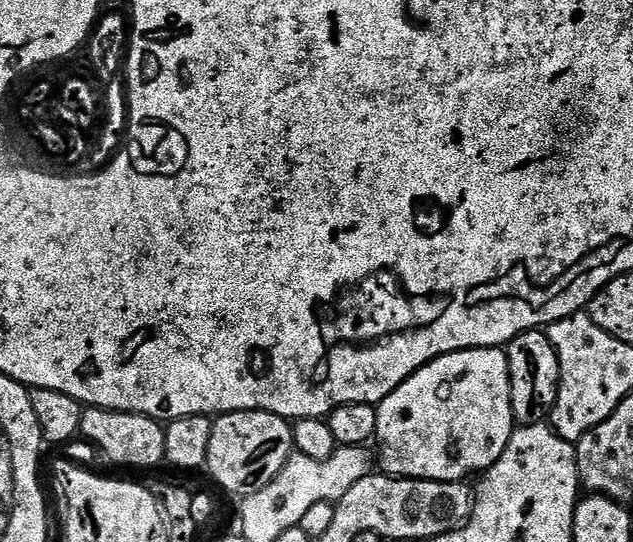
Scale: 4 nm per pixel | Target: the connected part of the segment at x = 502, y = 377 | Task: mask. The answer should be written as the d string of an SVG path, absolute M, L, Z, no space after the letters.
M500 348L455 350L415 370L390 396L376 406L375 445L380 445L379 469L394 478L429 478L458 482L467 474L489 470L508 447L514 429L508 356Z

